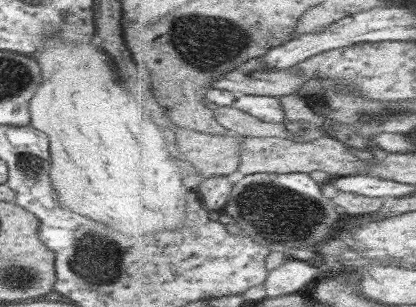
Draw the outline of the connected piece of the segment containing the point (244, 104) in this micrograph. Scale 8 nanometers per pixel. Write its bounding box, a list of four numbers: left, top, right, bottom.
[234,95,286,122]

